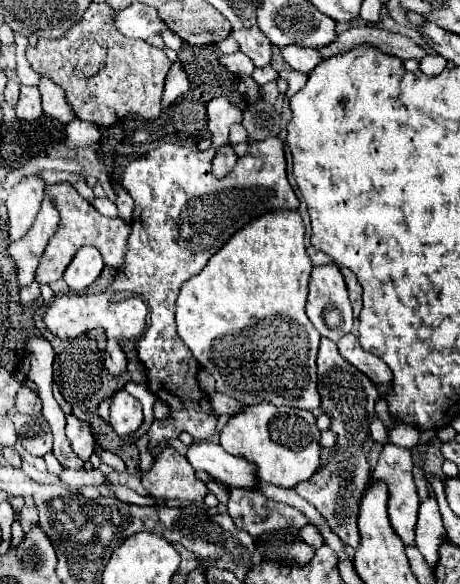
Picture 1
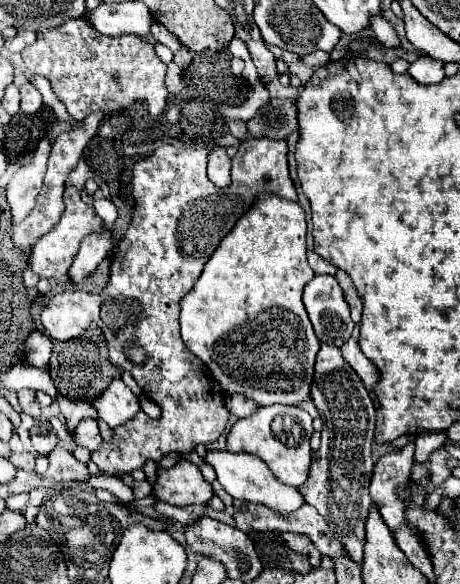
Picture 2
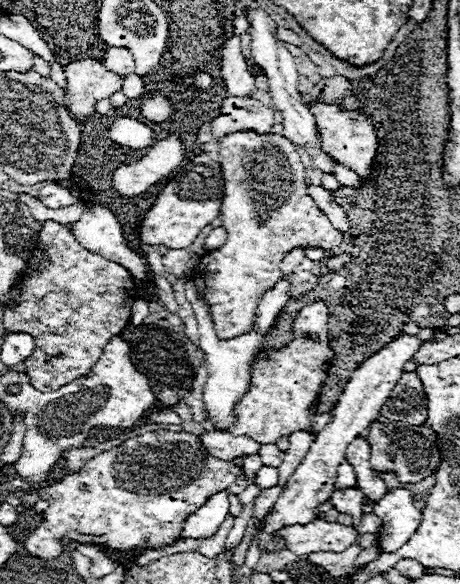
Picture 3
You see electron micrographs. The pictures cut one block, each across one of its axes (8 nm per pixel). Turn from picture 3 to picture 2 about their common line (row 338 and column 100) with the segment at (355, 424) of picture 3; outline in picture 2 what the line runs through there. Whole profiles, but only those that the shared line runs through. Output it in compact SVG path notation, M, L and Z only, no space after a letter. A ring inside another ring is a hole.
M114 378L102 396L94 398L90 404L96 408L98 418L104 420L110 428L124 424L140 410L138 396L120 378Z

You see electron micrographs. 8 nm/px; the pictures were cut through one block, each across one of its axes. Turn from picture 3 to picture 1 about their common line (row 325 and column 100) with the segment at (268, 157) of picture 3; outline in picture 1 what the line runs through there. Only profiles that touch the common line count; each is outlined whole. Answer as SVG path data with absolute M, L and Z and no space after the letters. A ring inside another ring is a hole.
M70 182L46 184L44 192L50 194L50 198L54 200L54 206L60 212L60 224L58 224L54 236L50 238L50 242L46 246L46 252L44 252L42 260L40 260L40 266L36 270L36 280L40 284L50 284L50 282L62 278L66 266L72 262L74 254L82 246L94 246L94 248L98 248L106 266L112 266L112 268L118 270L124 264L126 242L128 242L128 236L130 236L130 224L126 220L102 216L88 200L84 200L78 194L78 190Z

